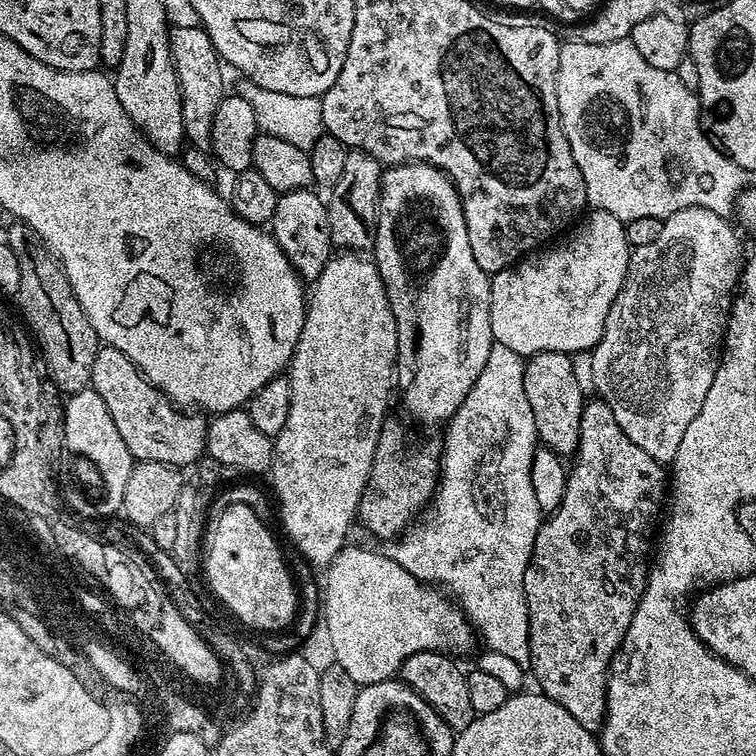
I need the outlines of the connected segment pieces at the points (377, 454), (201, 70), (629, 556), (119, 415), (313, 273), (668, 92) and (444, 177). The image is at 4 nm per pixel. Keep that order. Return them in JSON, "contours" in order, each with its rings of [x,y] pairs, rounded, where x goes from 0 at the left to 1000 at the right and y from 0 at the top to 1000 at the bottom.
{"contours":[[[[509,560],[495,595],[488,635],[478,653],[474,693],[507,717],[525,713],[570,668],[582,639],[583,612],[585,603],[578,594],[575,598],[566,587],[540,593],[533,563]]],[[[229,36],[224,41],[222,54],[225,56],[228,86],[238,115],[238,155],[243,168],[245,187],[253,194],[279,202],[278,172],[283,146],[288,146],[288,140],[299,124],[299,116],[296,116],[298,86],[294,83],[291,73],[286,70],[283,56],[266,36]]],[[[783,526],[776,530],[770,542],[770,569],[767,570],[767,583],[762,591],[762,601],[754,614],[751,636],[749,638],[749,653],[743,653],[743,664],[728,681],[716,692],[712,706],[706,712],[706,728],[701,743],[696,749],[693,761],[693,784],[696,786],[696,802],[698,803],[698,821],[701,823],[701,889],[709,893],[713,914],[728,922],[743,939],[750,939],[755,947],[765,954],[771,963],[783,970],[792,970],[799,960],[799,946],[802,939],[802,923],[804,922],[804,884],[810,878],[810,866],[819,860],[823,844],[839,817],[841,798],[847,794],[847,787],[852,783],[852,772],[857,767],[860,755],[860,730],[857,735],[857,718],[864,718],[865,705],[870,698],[873,683],[873,665],[881,661],[881,619],[849,590],[839,590],[833,579],[828,579],[828,569],[817,563],[817,557],[812,553],[812,542],[796,528]]],[[[134,458],[124,474],[119,511],[135,525],[135,532],[140,532],[140,542],[146,542],[146,553],[151,553],[151,563],[156,563],[156,574],[161,574],[161,585],[167,585],[167,595],[172,595],[176,610],[220,611],[242,620],[243,614],[254,614],[265,602],[271,602],[275,556],[229,534],[190,500],[161,463]]],[[[389,249],[385,254],[369,255],[357,292],[360,313],[403,373],[417,373],[442,337],[434,271],[430,261],[422,257],[422,253],[413,249]]],[[[835,52],[806,56],[802,60],[776,60],[762,54],[742,57],[738,77],[738,98],[735,99],[735,123],[738,124],[738,151],[743,161],[743,172],[754,188],[754,198],[759,204],[759,214],[765,214],[765,225],[770,230],[770,241],[775,246],[778,270],[787,278],[802,278],[802,283],[812,283],[812,288],[827,294],[844,288],[870,288],[878,291],[886,283],[909,275],[933,275],[954,283],[963,283],[974,274],[974,263],[987,247],[984,224],[971,216],[937,179],[926,152],[926,128],[921,122],[907,119],[902,114],[902,103],[894,94],[870,93],[870,87],[860,87],[849,71],[836,60]]],[[[541,214],[538,217],[521,217],[517,218],[504,231],[503,235],[503,279],[497,294],[497,306],[495,308],[495,348],[500,362],[505,368],[505,373],[511,378],[511,389],[516,394],[516,410],[524,422],[524,489],[521,493],[521,508],[526,515],[526,524],[529,519],[529,529],[534,533],[534,540],[552,556],[556,561],[582,561],[597,556],[598,549],[606,542],[606,537],[611,537],[611,532],[616,532],[616,526],[622,521],[622,516],[627,516],[627,505],[632,505],[632,495],[638,495],[638,484],[643,484],[643,474],[648,474],[648,463],[653,454],[651,448],[651,433],[648,431],[648,384],[651,382],[651,373],[647,361],[638,357],[638,352],[632,352],[632,347],[627,347],[627,331],[622,331],[622,310],[616,310],[616,283],[611,278],[611,267],[606,251],[599,246],[598,238],[593,234],[591,228],[586,228],[582,222],[575,222],[571,217],[557,217],[554,214]]]]}

